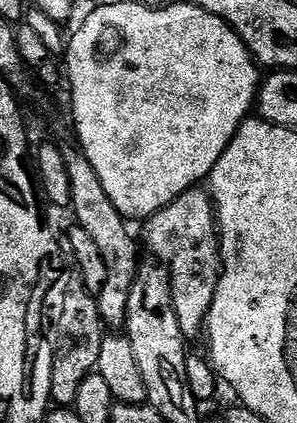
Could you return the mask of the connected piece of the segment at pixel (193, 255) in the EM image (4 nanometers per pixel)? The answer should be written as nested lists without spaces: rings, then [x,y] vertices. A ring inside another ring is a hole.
[[[203,188],[187,190],[161,208],[161,212],[146,219],[142,226],[145,246],[147,241],[148,248],[167,265],[165,278],[171,287],[177,324],[181,324],[184,338],[194,340],[198,334],[200,337],[204,333],[221,269],[219,227],[210,193]]]

